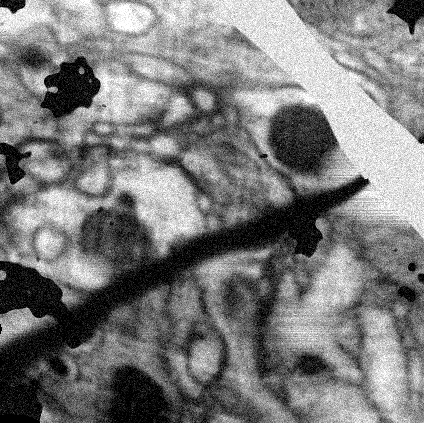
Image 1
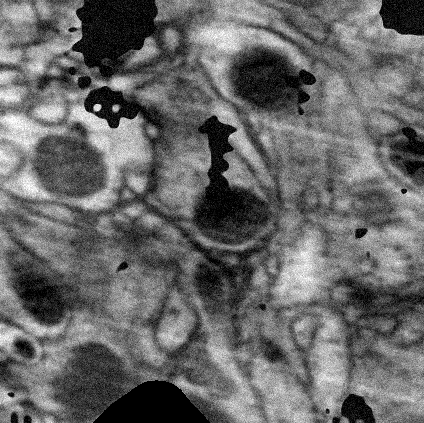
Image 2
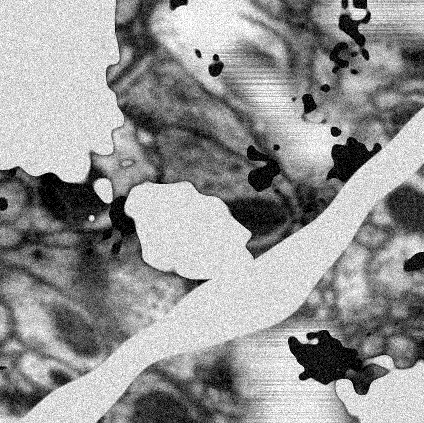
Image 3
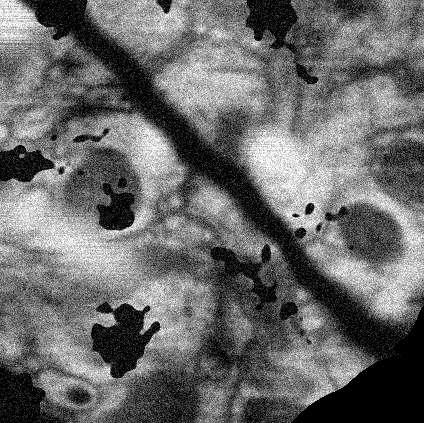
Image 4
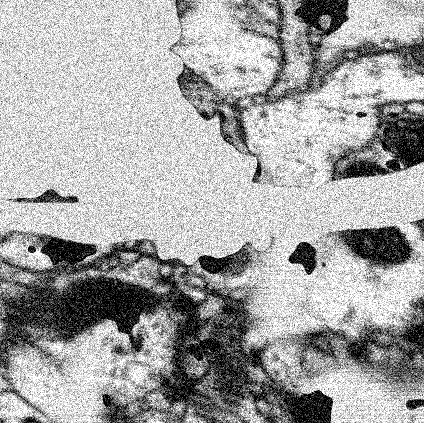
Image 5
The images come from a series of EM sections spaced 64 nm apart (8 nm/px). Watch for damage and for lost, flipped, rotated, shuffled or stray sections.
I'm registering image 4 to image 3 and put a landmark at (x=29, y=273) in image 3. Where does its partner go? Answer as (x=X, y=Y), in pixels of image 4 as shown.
(x=41, y=292)

